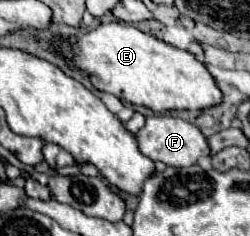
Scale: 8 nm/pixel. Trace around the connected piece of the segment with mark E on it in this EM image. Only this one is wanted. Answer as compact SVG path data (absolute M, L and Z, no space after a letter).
M101 23L77 39L75 47L55 45L55 51L71 57L91 77L91 83L119 99L149 107L155 113L173 109L209 109L223 103L223 93L207 65L193 53L177 49L129 23Z

